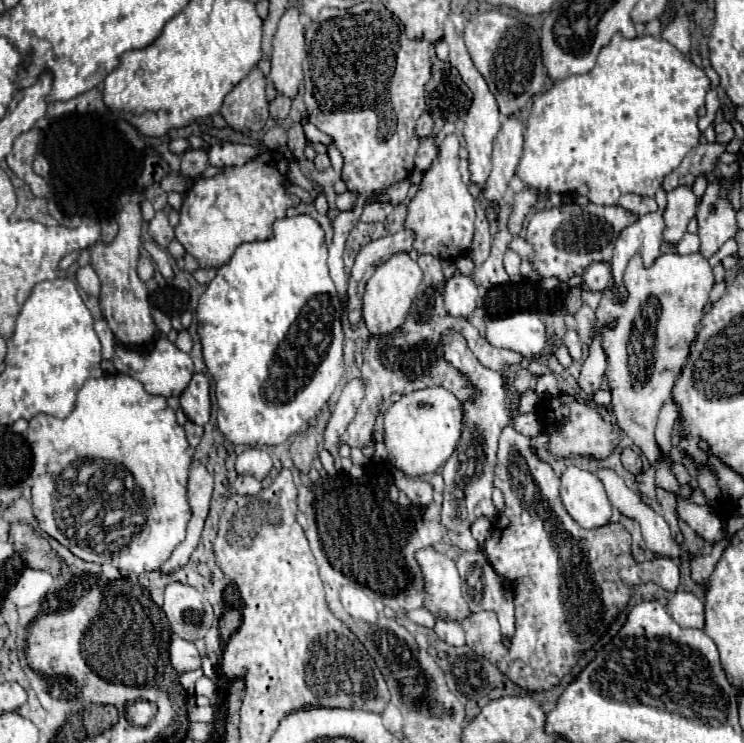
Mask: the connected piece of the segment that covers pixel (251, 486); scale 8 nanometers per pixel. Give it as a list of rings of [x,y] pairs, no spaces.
[[[238,476],[236,478],[236,482],[234,482],[234,490],[238,492],[238,494],[250,494],[250,496],[254,496],[254,494],[258,494],[260,490],[262,490],[262,484],[254,478],[254,476]]]

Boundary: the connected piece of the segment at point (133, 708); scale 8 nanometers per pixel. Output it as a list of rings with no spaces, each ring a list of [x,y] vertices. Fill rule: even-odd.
[[[144,700],[134,702],[134,704],[130,704],[130,706],[128,706],[130,722],[134,722],[134,724],[138,724],[138,726],[146,726],[146,724],[154,718],[154,712],[156,712],[154,704],[144,702]]]

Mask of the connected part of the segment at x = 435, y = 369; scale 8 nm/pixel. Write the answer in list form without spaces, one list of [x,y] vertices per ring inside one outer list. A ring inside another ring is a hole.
[[[420,256],[418,264],[424,272],[424,284],[418,288],[418,296],[414,300],[414,306],[410,308],[410,314],[406,318],[406,324],[402,330],[396,330],[394,334],[386,336],[370,336],[368,346],[364,350],[364,364],[362,364],[362,380],[364,380],[364,400],[356,412],[354,422],[346,430],[346,436],[342,438],[350,446],[364,448],[372,440],[374,420],[380,412],[380,406],[386,396],[392,394],[410,394],[414,390],[430,388],[430,386],[444,386],[450,388],[460,400],[472,400],[476,396],[476,388],[468,386],[466,378],[458,370],[448,370],[448,362],[444,360],[442,352],[442,334],[446,330],[460,332],[478,362],[490,370],[504,370],[514,364],[522,362],[522,356],[512,350],[502,350],[492,346],[488,340],[480,336],[480,332],[466,320],[466,318],[452,318],[446,314],[442,304],[442,292],[444,292],[444,274],[440,268],[440,260],[434,256]]]

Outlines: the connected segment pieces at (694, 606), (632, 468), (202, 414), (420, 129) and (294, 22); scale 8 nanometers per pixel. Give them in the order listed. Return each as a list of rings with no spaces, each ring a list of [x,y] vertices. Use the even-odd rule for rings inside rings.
[[[676,592],[666,608],[682,628],[704,628],[704,602],[694,594]]]
[[[630,448],[622,450],[622,466],[630,474],[640,474],[642,472],[642,460],[640,460],[640,456],[634,450],[630,450]]]
[[[194,374],[184,394],[180,396],[180,408],[194,424],[204,426],[210,420],[210,382],[204,374]]]
[[[424,112],[414,128],[414,134],[420,138],[420,140],[426,140],[430,134],[432,134],[432,118],[428,112]]]
[[[298,8],[286,10],[278,24],[278,32],[272,40],[272,70],[270,80],[278,94],[296,98],[302,84],[302,62],[306,58],[304,26]]]

